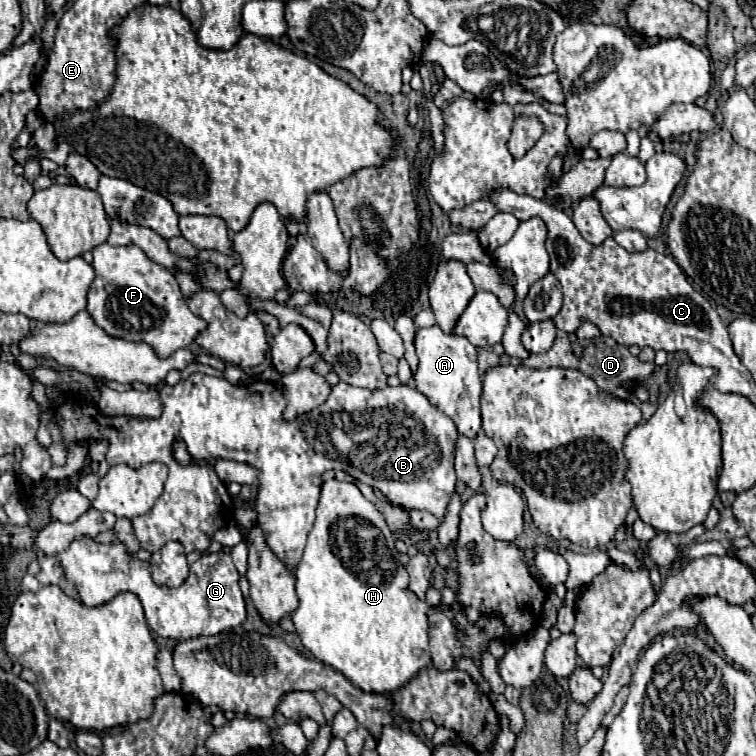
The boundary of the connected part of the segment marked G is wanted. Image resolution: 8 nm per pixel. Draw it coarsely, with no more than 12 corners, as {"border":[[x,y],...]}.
{"border":[[121,541],[57,557],[83,605],[131,591],[149,627],[181,641],[245,621],[239,573],[207,553],[177,589]]}

